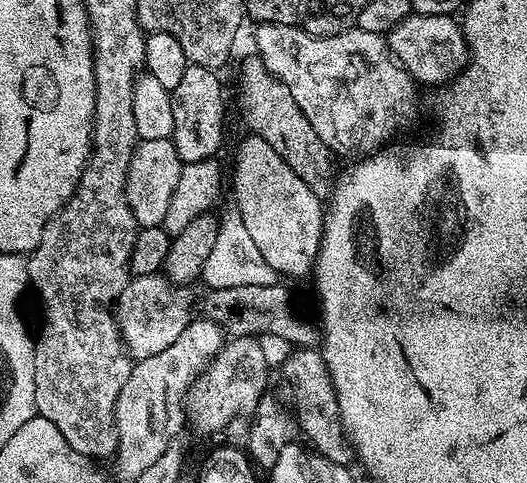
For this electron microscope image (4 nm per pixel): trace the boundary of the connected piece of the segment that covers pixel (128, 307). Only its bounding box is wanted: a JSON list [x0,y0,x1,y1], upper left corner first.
[113,274,193,361]

